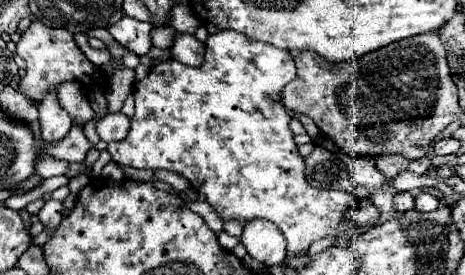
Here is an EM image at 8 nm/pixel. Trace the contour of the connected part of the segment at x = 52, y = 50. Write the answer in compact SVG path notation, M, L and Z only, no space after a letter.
M32 21L28 31L20 37L16 53L26 61L26 75L21 77L17 91L36 102L43 99L48 89L57 88L60 81L78 79L98 83L104 79L102 69L86 59L86 55L80 51L80 47L74 43L72 35L66 29L46 27L40 21Z

